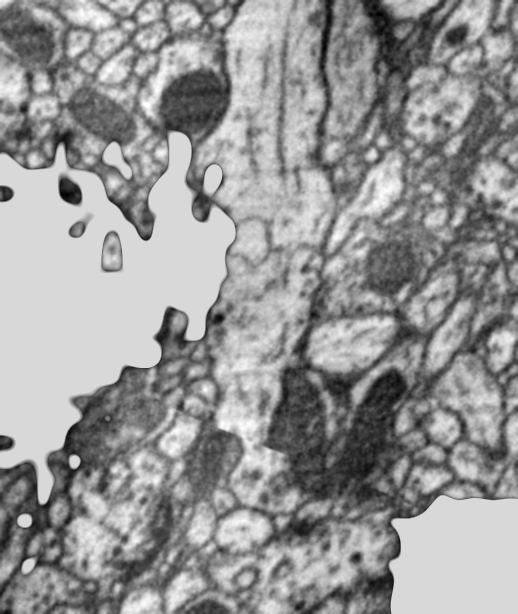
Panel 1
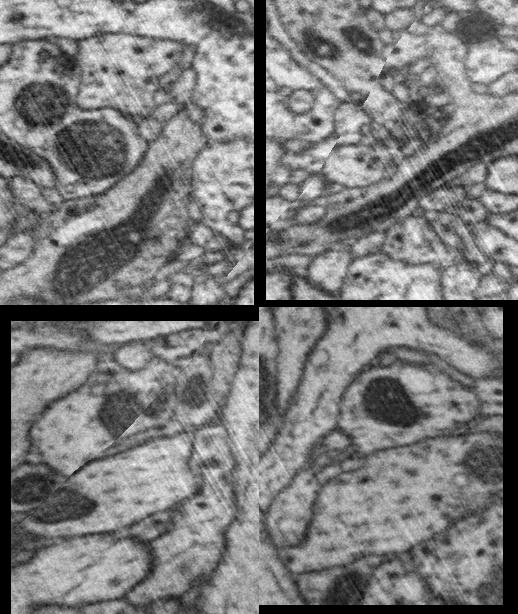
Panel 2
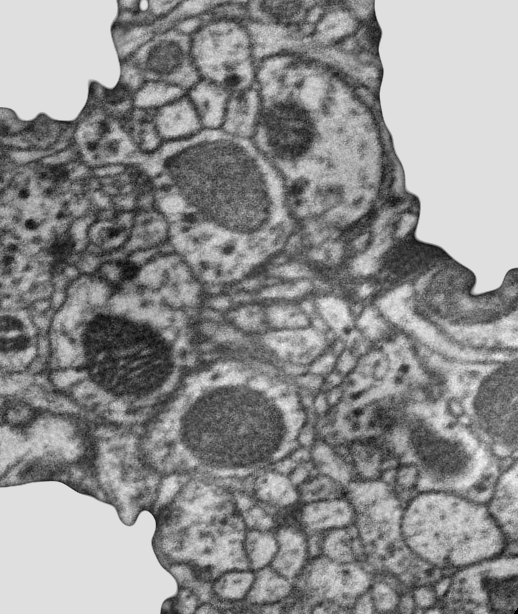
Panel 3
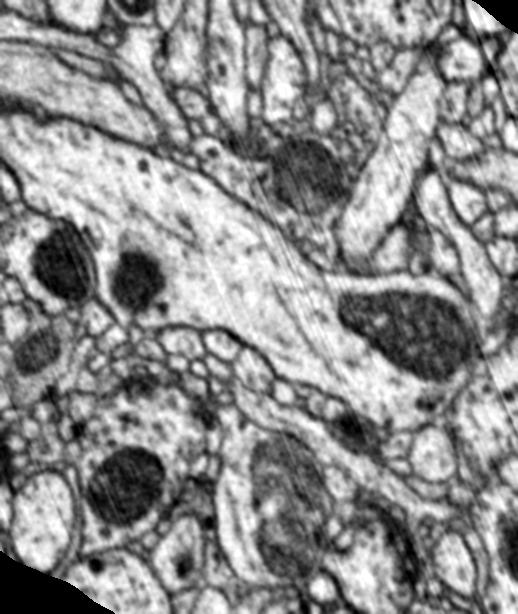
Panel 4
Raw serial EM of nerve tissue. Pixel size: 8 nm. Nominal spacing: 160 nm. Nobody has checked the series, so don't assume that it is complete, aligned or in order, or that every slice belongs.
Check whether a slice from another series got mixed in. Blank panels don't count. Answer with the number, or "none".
2

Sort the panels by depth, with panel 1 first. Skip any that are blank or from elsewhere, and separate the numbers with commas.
1, 4, 3

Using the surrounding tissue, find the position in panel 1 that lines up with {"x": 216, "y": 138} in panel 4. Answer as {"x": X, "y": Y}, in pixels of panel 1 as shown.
{"x": 376, "y": 168}

